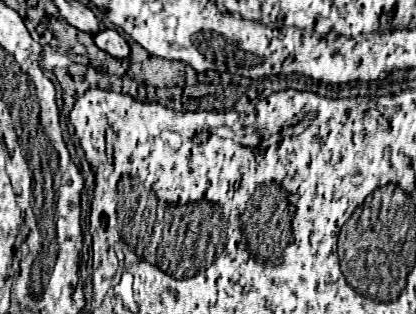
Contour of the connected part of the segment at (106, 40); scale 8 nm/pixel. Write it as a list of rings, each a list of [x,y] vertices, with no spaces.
[[[101,29],[99,33],[93,35],[93,41],[99,49],[107,51],[109,55],[117,57],[117,59],[125,59],[129,55],[129,45],[127,41],[113,29]]]

